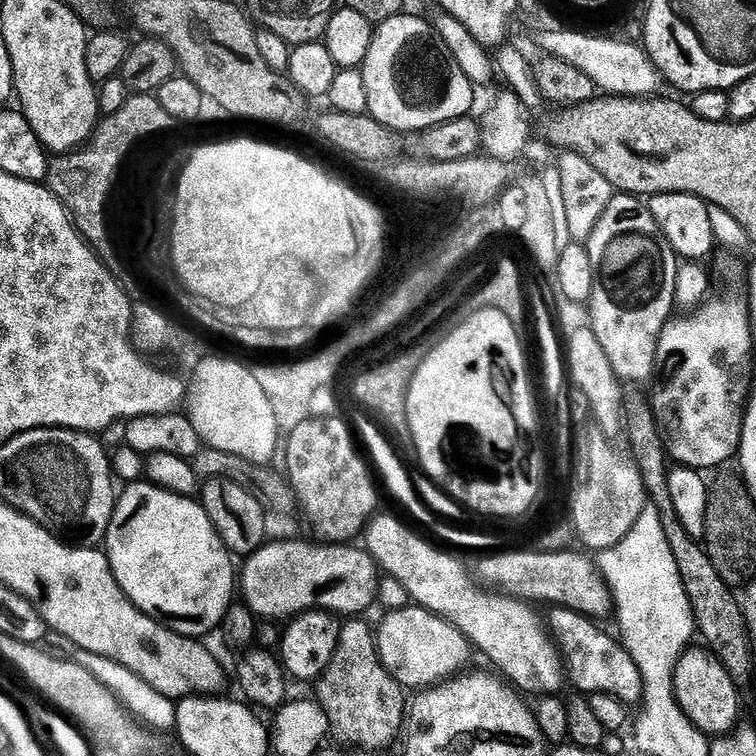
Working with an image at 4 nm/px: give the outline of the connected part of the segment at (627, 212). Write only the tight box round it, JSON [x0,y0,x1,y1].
[586,194,680,330]

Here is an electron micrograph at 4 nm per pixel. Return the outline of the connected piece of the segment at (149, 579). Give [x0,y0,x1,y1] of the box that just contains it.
[106,482,238,638]

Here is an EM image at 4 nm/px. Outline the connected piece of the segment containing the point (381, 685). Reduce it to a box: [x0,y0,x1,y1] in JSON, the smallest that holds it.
[314,618,406,752]

